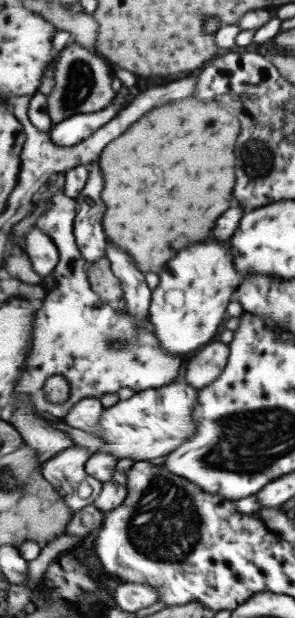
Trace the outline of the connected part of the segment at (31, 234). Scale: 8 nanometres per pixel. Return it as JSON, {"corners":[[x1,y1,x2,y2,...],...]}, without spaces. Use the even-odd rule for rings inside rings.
{"corners":[[35,225,26,235,24,248,29,255,33,268,43,277,52,275,53,269,60,263,58,246,53,239]]}

